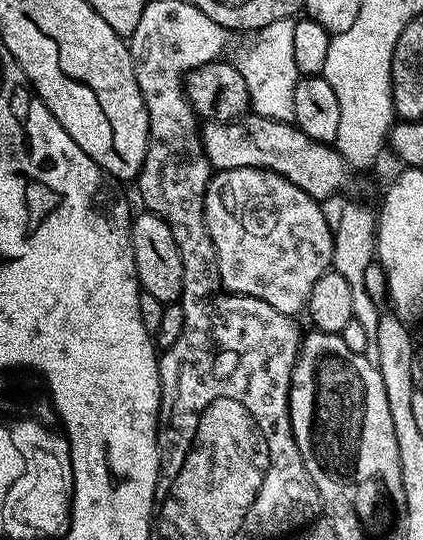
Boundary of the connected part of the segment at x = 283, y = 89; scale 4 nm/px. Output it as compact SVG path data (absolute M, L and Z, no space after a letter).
M278 19L263 27L254 37L255 44L237 58L245 86L248 87L251 107L258 116L290 123L295 119L293 94L300 80L296 62L293 60L293 26L295 20Z

